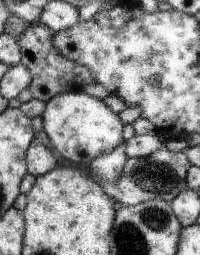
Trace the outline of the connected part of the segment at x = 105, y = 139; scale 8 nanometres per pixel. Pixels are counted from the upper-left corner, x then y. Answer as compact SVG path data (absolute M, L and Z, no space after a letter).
M83 91L55 94L45 103L43 127L59 159L89 165L100 155L122 144L122 123L102 100Z

